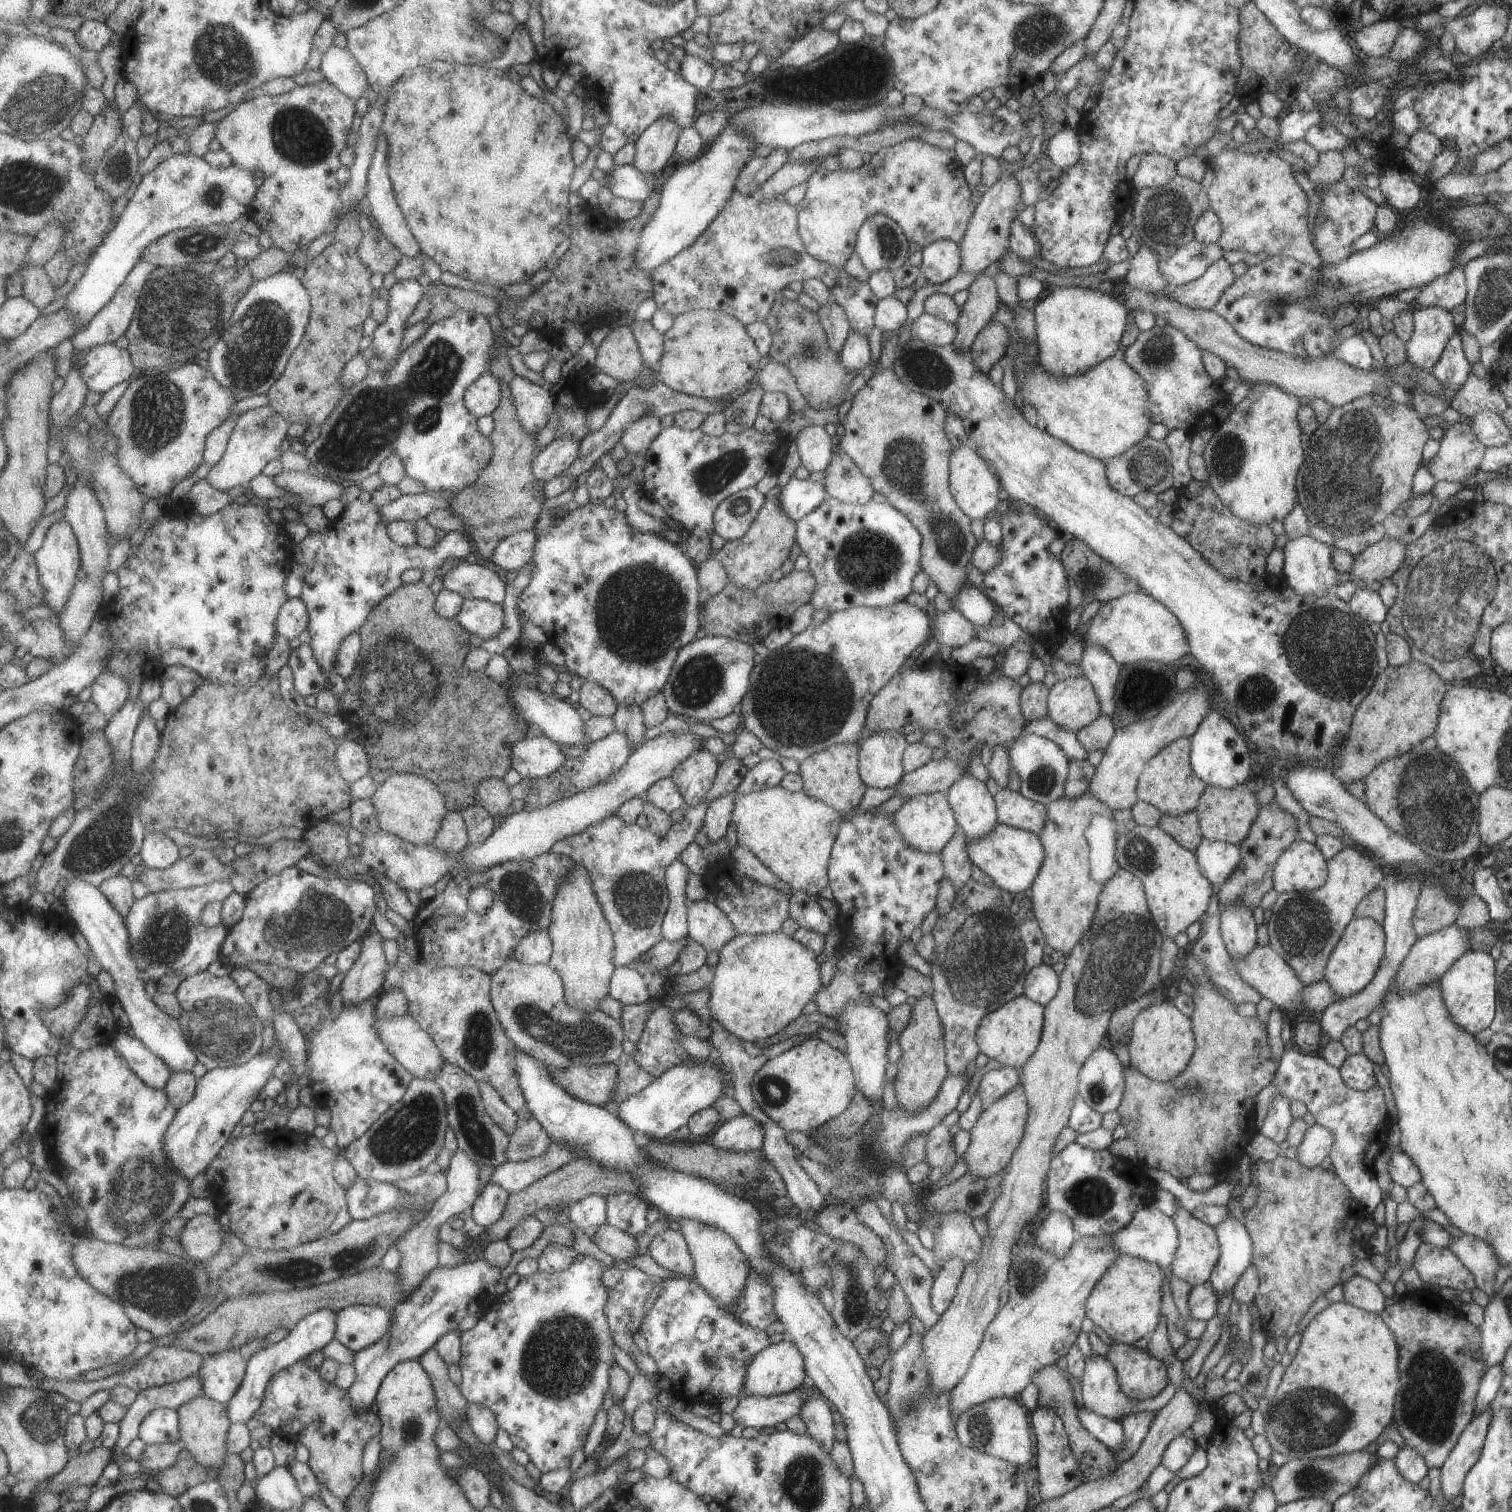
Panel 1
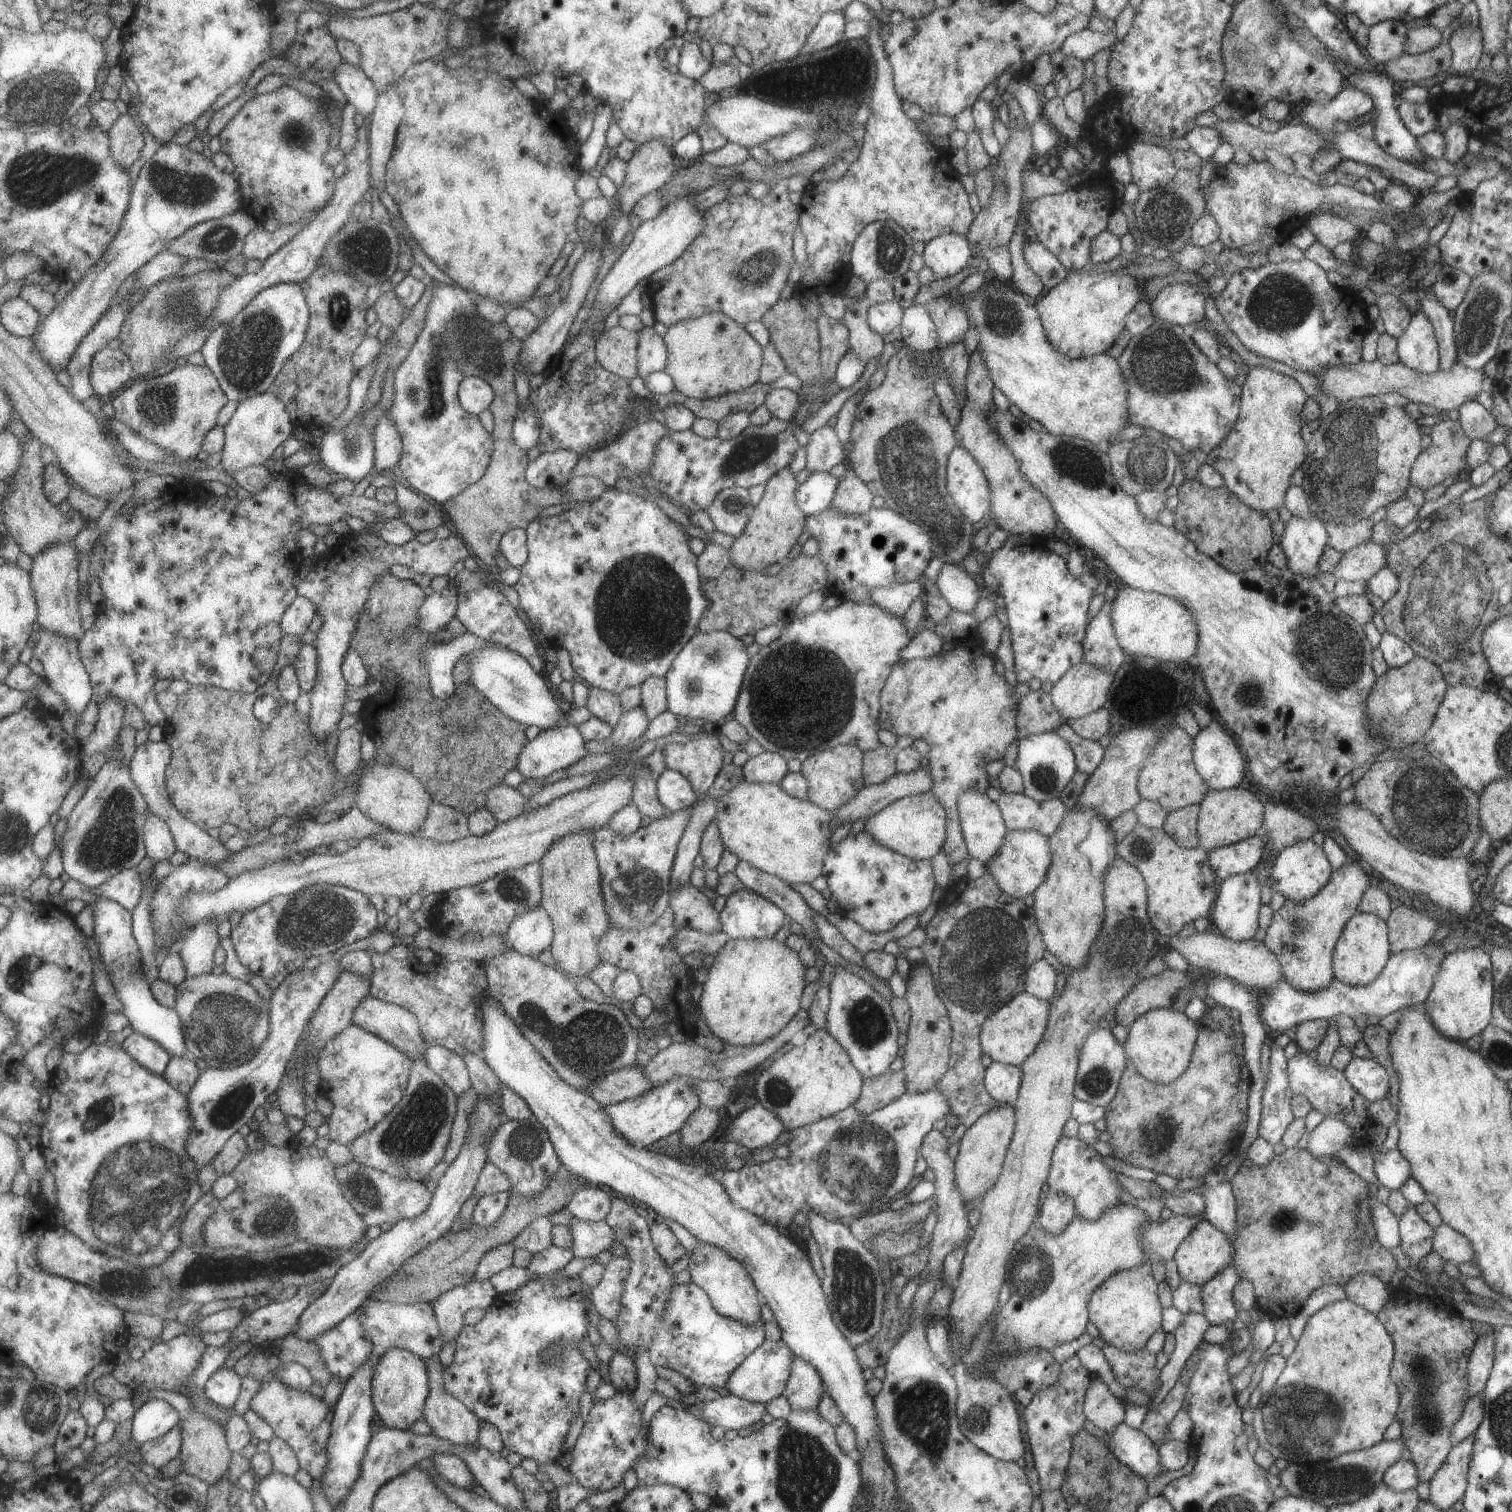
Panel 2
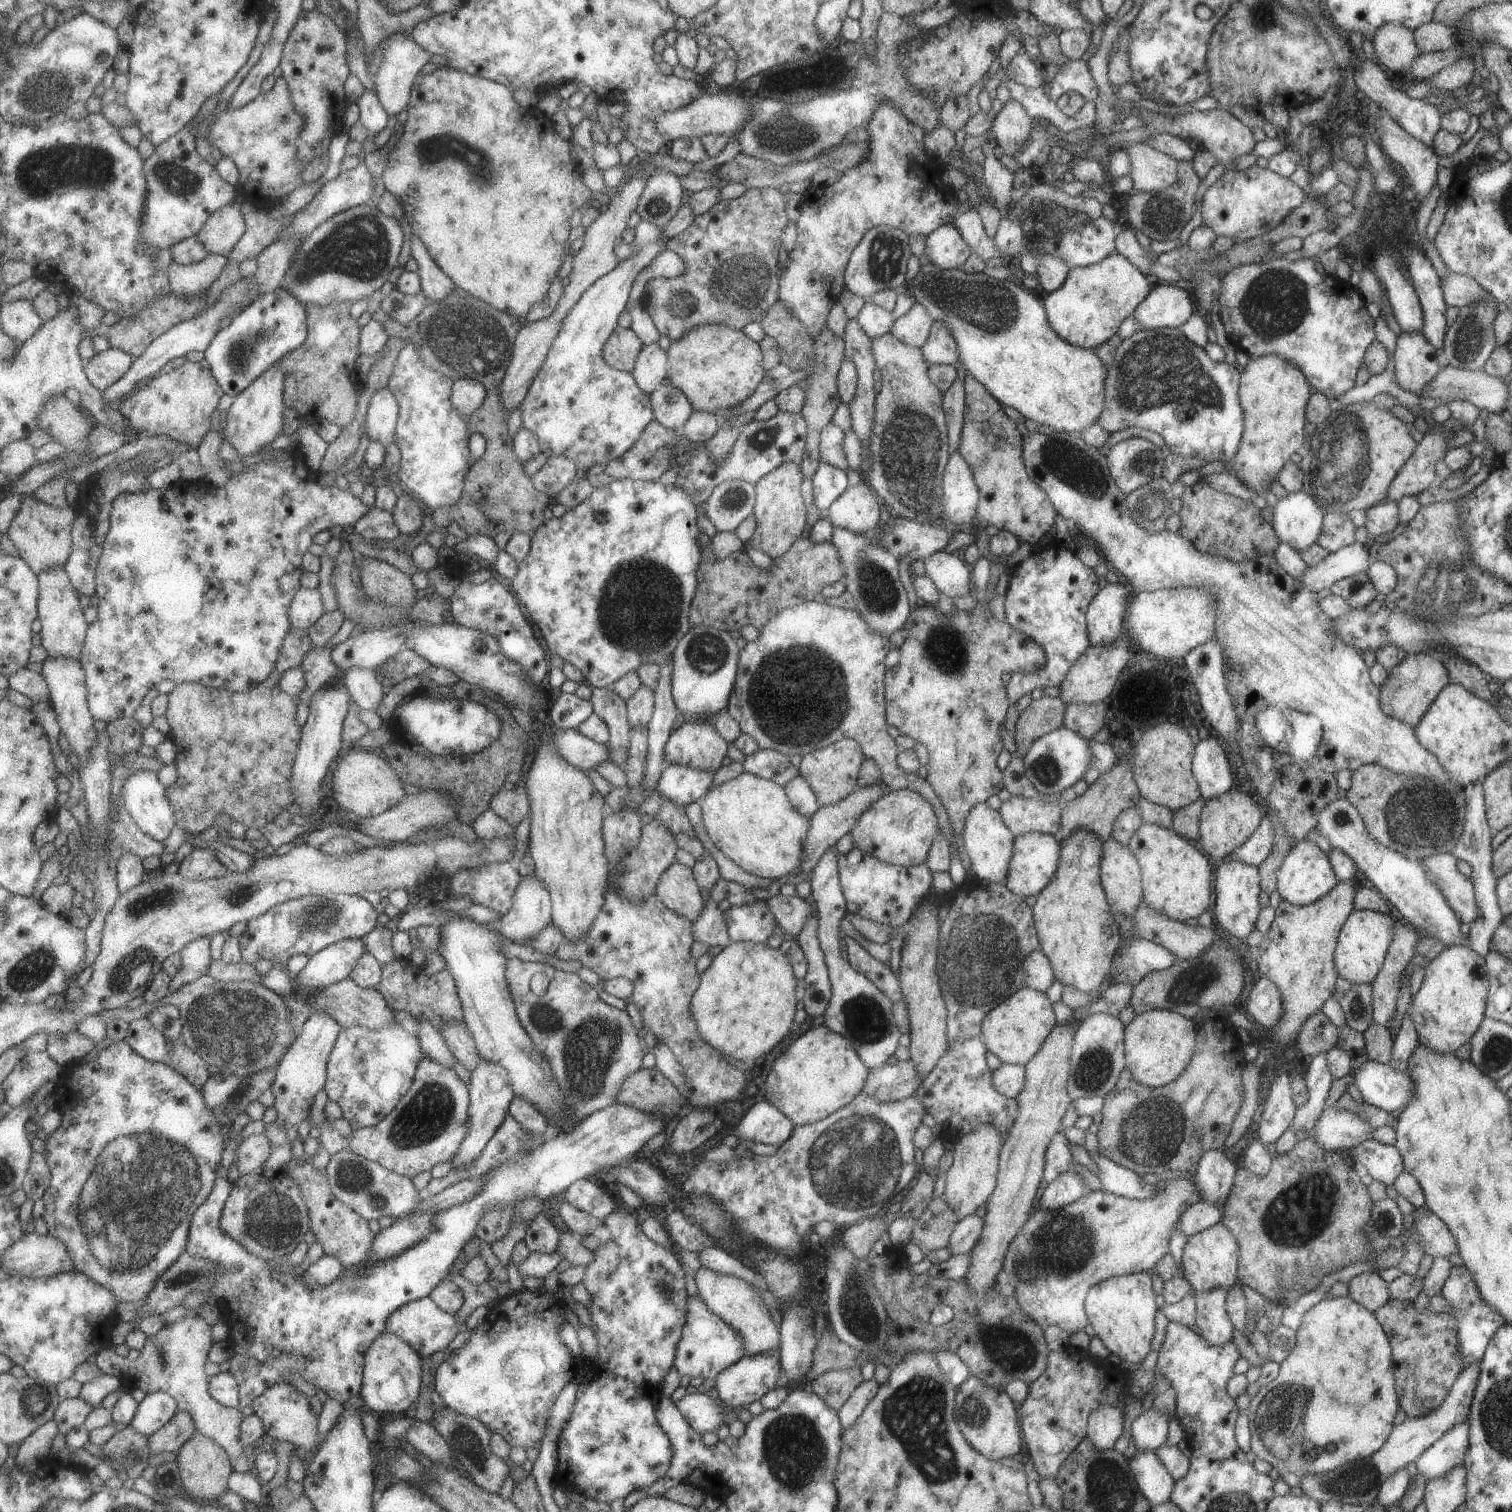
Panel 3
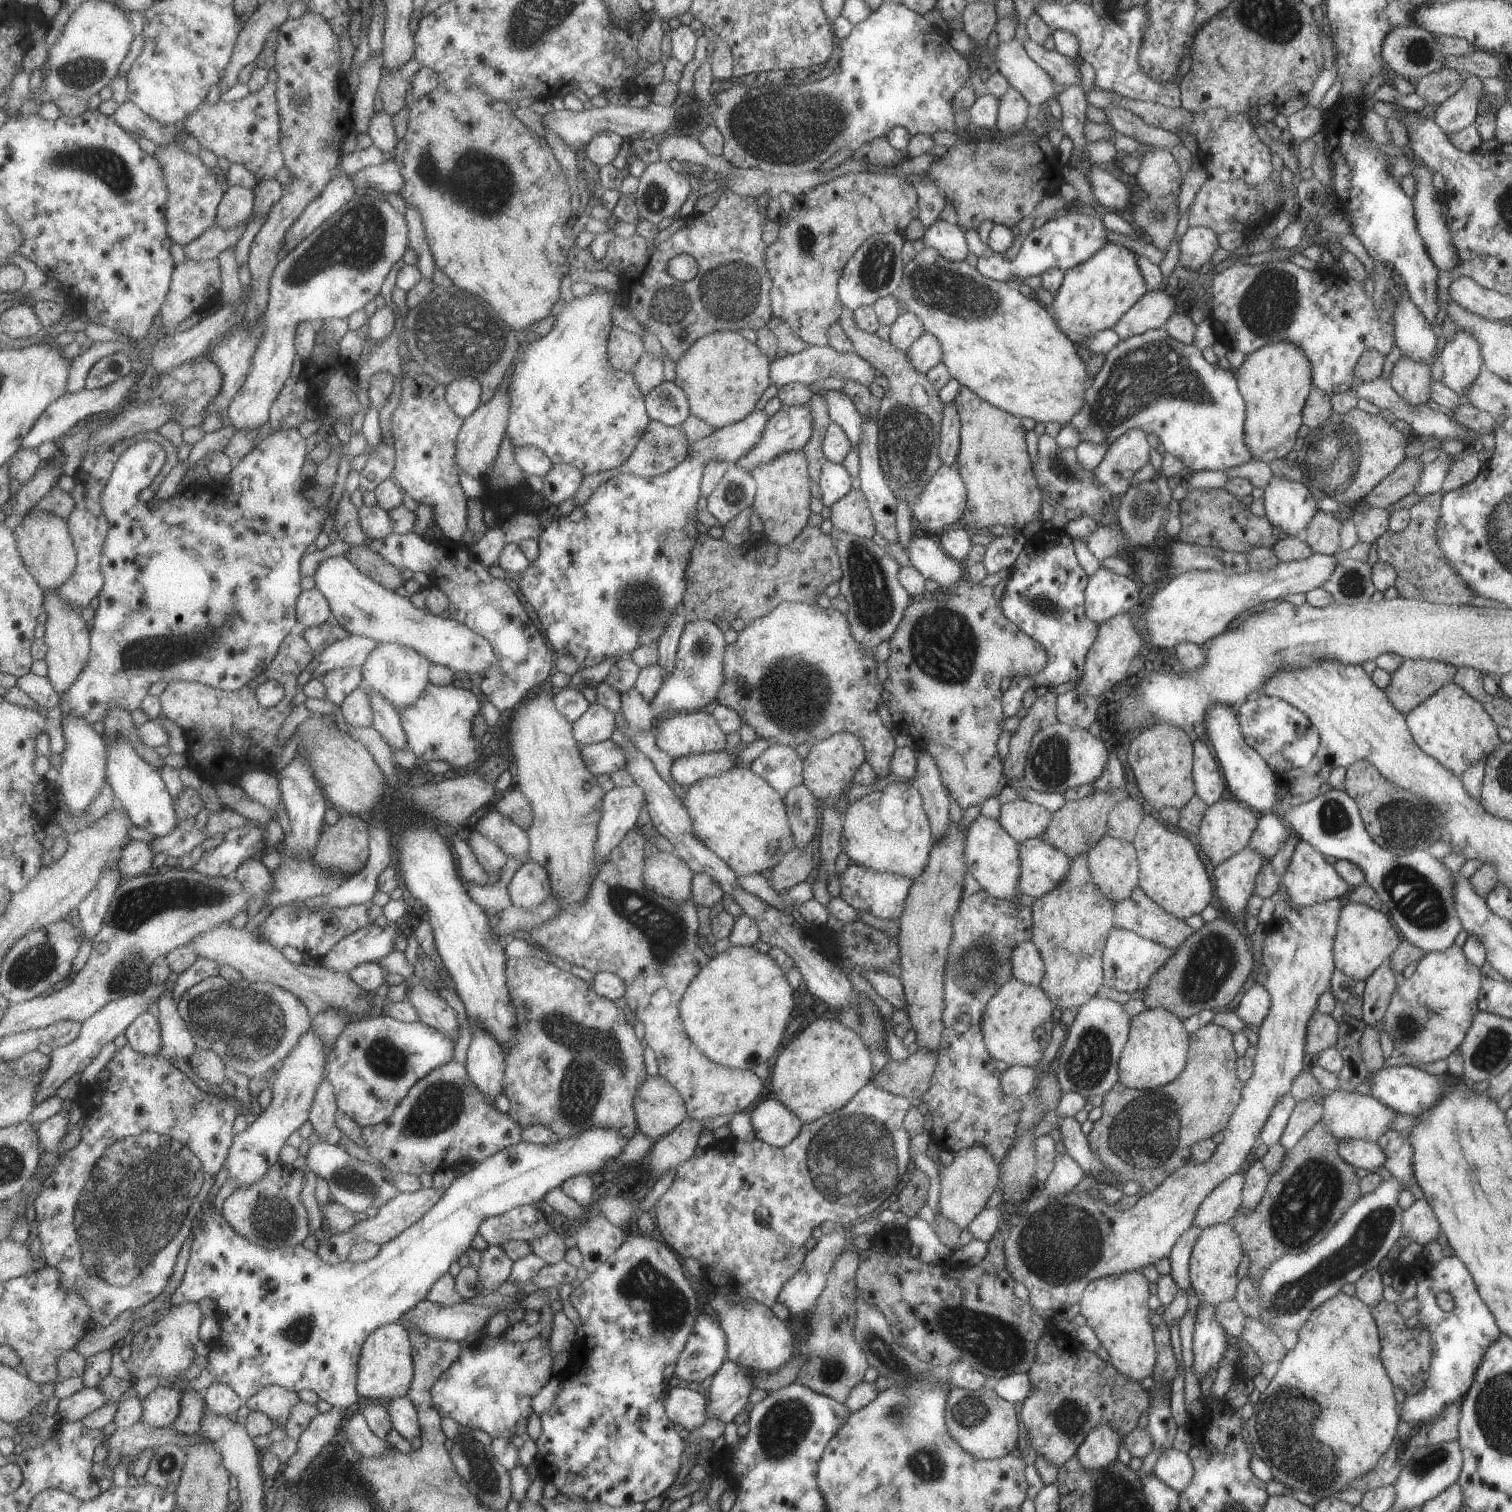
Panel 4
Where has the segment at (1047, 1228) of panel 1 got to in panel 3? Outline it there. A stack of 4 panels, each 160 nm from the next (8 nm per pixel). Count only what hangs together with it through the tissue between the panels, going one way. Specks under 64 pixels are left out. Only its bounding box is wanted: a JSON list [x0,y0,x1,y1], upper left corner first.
[1039,1173,1090,1211]

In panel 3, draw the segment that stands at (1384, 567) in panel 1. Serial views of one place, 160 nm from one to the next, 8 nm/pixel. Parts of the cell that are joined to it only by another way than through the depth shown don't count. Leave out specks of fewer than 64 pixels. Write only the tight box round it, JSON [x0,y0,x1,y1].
[1297,540,1373,593]

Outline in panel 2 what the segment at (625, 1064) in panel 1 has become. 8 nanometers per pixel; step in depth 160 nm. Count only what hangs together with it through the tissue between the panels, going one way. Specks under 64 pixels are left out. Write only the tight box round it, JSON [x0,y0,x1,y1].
[631,1009,809,1086]

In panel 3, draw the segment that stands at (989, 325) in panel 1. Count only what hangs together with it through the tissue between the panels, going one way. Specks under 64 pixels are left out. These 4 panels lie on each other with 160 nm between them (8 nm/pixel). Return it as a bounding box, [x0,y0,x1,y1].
[957,375,1058,548]

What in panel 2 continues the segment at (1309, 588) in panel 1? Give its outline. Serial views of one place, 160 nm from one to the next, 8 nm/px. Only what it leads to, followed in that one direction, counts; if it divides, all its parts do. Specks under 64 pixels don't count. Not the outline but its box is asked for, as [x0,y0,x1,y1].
[1278,516,1327,577]

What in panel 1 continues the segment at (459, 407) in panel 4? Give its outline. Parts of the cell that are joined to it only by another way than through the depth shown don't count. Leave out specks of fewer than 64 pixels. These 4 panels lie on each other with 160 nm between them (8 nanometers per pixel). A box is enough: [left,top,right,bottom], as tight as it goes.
[466,371,502,418]

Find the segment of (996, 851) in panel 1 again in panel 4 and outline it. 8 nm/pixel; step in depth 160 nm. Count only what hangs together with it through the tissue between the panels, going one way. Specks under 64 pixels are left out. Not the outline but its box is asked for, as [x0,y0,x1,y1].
[1016,836,1070,898]

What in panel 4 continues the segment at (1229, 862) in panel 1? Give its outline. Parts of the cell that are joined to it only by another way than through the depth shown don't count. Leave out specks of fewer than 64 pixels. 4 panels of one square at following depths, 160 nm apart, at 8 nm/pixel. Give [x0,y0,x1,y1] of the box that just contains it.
[1247,812,1292,860]

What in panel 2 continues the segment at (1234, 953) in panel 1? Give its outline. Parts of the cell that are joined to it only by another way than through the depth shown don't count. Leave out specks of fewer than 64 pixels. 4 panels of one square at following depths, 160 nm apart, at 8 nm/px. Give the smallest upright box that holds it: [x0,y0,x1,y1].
[1211,870,1261,941]

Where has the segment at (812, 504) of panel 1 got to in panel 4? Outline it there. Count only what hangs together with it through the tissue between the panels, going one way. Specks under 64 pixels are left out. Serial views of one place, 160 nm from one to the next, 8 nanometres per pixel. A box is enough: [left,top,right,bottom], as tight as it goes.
[817,461,851,506]

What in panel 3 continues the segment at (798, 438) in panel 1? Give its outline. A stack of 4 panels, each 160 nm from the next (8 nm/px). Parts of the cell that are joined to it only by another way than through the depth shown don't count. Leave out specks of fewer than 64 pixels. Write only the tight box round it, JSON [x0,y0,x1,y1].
[818,422,847,470]

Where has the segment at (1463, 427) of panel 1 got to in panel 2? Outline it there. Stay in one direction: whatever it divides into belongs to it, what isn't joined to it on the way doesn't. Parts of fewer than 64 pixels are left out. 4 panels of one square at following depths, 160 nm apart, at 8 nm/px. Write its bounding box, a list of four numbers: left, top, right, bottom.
[1410,419,1471,490]

